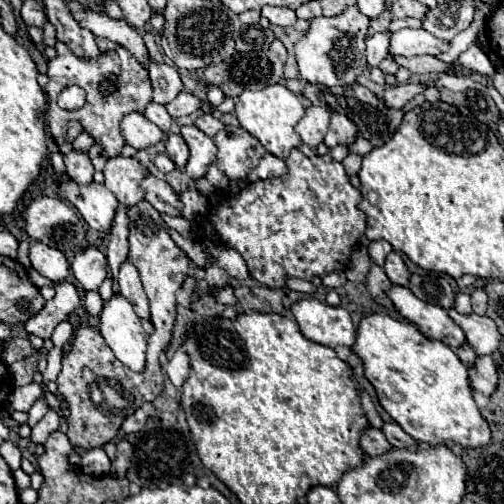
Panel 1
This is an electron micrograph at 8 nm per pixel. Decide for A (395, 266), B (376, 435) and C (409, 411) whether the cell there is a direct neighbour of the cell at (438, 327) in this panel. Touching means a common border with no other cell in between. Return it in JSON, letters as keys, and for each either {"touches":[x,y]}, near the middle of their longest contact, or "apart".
{"A":{"touches":[400,285]},"B":"apart","C":{"touches":[422,332]}}

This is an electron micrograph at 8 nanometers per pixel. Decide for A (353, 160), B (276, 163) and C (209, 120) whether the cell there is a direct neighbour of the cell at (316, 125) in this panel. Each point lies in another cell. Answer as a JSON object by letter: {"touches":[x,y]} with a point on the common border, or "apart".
{"A":"apart","B":"apart","C":"apart"}

